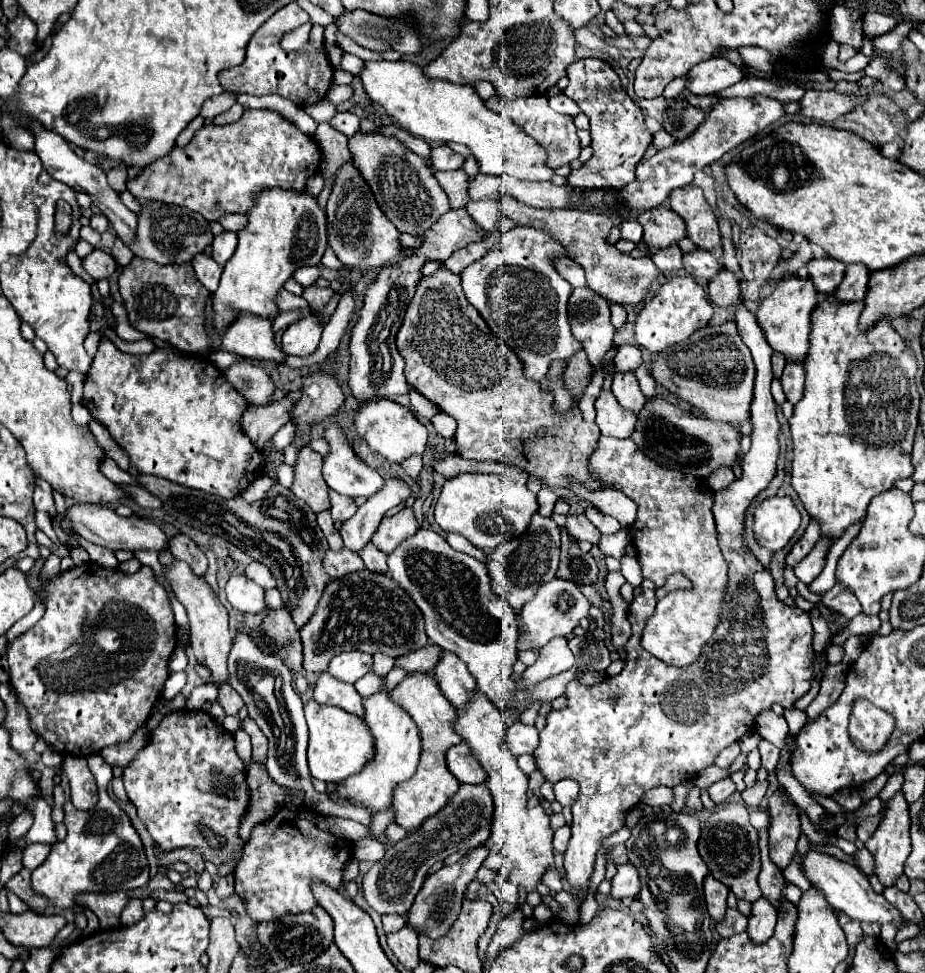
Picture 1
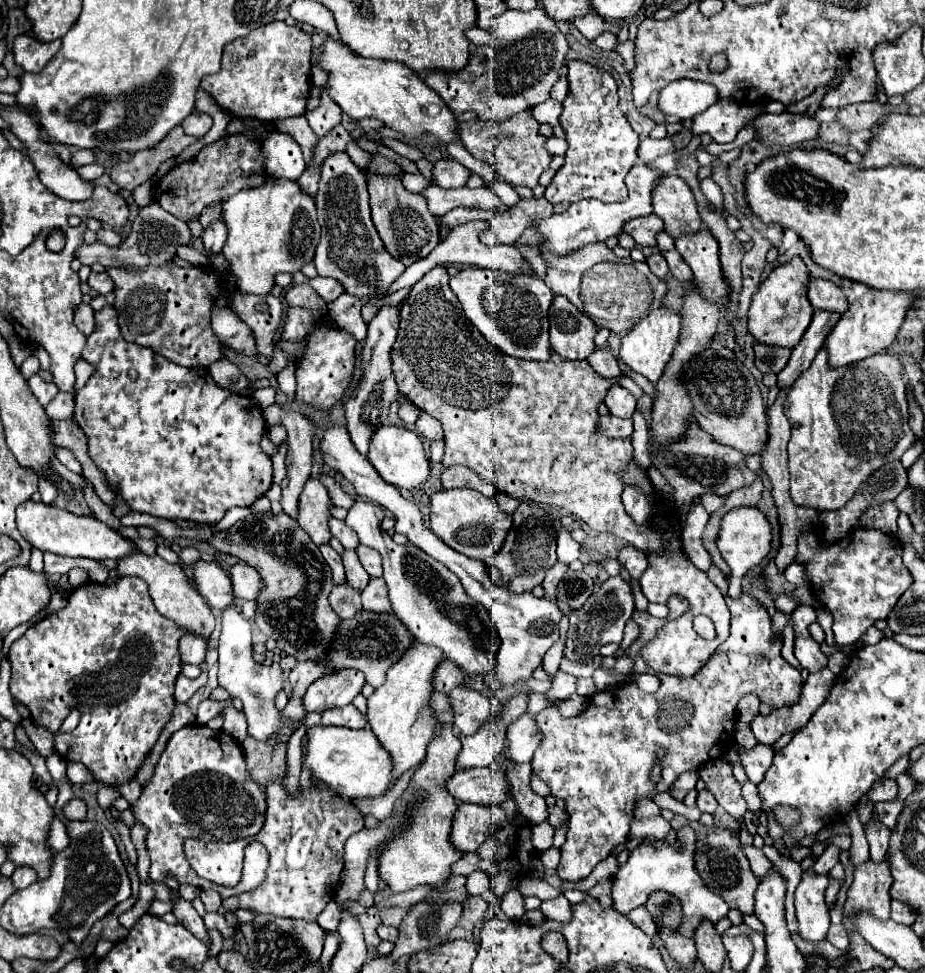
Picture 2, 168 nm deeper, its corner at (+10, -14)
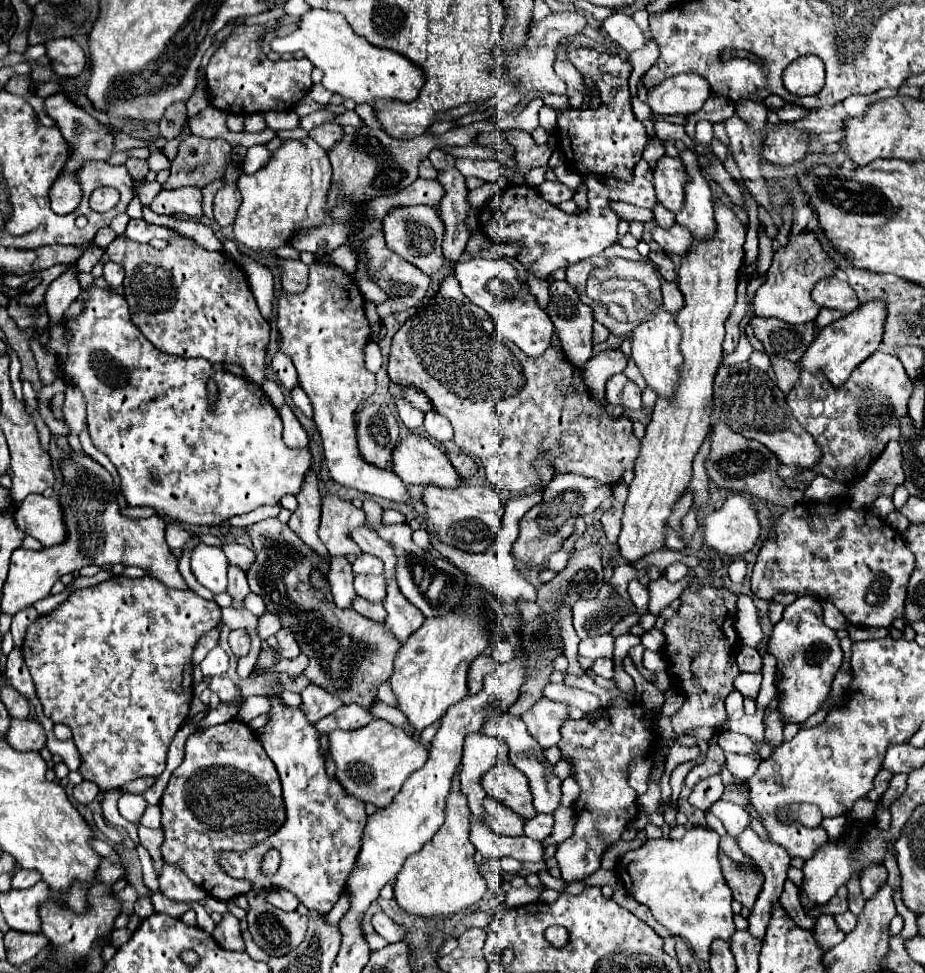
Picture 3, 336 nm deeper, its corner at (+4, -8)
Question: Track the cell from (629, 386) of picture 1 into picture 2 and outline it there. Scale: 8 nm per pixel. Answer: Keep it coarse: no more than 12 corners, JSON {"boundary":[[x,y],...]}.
{"boundary":[[613,386],[605,404],[613,416],[631,418],[637,400],[623,386]]}

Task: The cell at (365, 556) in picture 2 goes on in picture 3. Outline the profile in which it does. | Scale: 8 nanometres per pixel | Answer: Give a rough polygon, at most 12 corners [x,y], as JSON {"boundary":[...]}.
{"boundary":[[363,552],[353,570],[357,574],[383,574],[381,558]]}

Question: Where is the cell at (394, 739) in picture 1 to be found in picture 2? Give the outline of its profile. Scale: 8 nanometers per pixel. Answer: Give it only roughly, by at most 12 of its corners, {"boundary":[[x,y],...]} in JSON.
{"boundary":[[413,646],[367,702],[395,778],[425,758],[443,652]]}

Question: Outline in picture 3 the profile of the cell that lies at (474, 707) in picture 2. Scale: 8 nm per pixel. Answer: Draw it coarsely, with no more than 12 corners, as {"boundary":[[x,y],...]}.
{"boundary":[[487,706],[483,732],[503,738],[537,812],[559,806],[561,782],[521,716]]}

